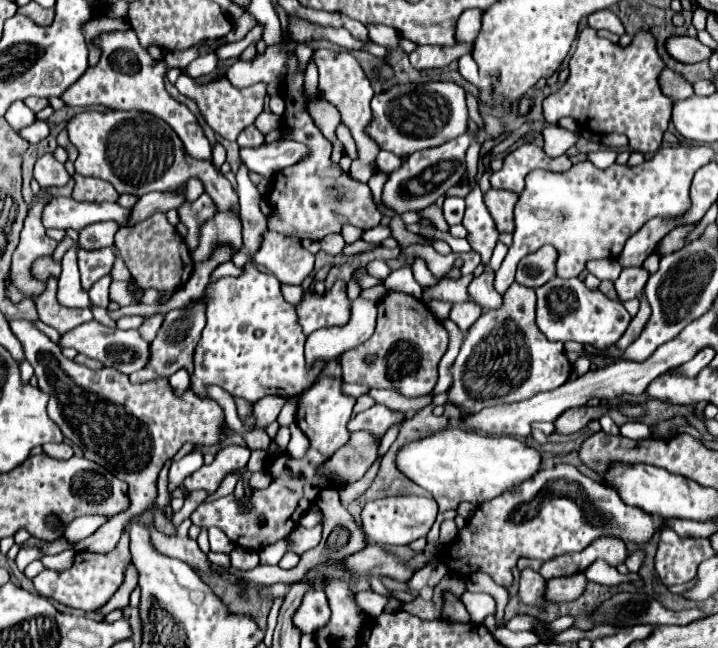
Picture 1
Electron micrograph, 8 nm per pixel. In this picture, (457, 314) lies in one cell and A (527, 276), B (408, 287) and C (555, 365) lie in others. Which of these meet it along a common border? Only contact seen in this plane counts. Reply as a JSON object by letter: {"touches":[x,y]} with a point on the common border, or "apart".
{"A":"apart","B":"apart","C":{"touches":[475,321]}}

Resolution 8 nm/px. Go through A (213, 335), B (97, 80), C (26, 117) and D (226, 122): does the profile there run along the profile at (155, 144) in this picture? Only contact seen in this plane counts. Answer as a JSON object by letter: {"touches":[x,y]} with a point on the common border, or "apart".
{"A":{"touches":[236,200]},"B":{"touches":[159,118]},"C":"apart","D":"apart"}

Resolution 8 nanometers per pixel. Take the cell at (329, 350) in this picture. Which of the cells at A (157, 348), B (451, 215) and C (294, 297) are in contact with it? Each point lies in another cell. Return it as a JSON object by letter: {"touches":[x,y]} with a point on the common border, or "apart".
{"A":"apart","B":"apart","C":"apart"}

